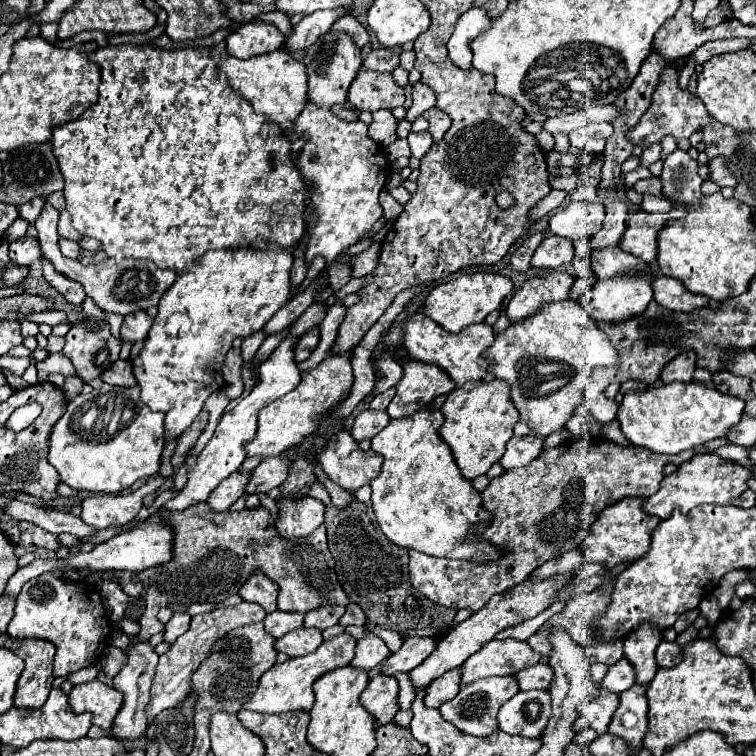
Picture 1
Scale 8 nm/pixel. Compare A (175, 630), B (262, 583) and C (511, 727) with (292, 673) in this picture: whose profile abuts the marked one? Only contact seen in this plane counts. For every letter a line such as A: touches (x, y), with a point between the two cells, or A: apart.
A: apart
B: apart
C: apart

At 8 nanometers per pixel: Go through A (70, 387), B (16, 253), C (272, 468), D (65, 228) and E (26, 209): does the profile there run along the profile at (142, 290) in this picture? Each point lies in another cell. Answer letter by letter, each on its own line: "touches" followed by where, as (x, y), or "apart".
A: apart
B: touches (39, 248)
C: apart
D: touches (56, 226)
E: touches (40, 211)

